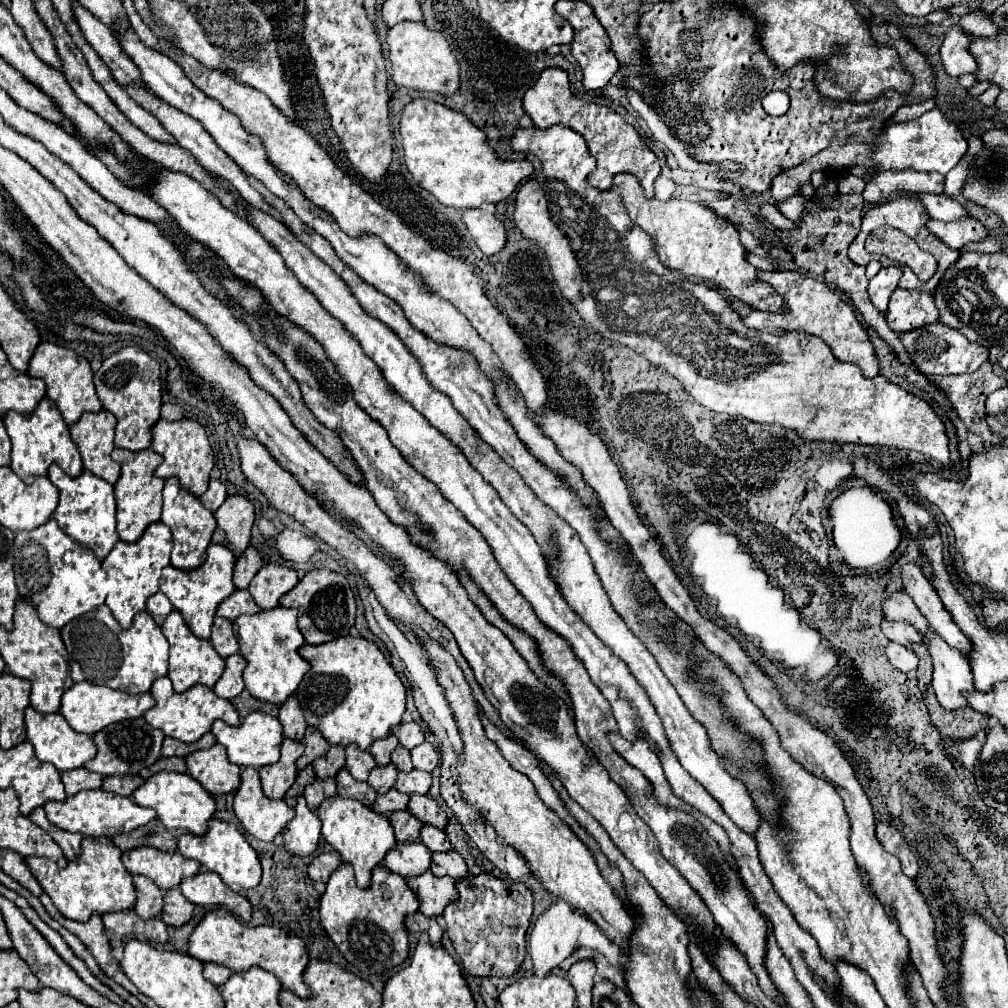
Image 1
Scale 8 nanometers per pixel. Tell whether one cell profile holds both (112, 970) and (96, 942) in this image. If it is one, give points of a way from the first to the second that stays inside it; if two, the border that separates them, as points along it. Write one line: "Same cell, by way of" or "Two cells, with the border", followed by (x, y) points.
Same cell, by way of (105, 957)

